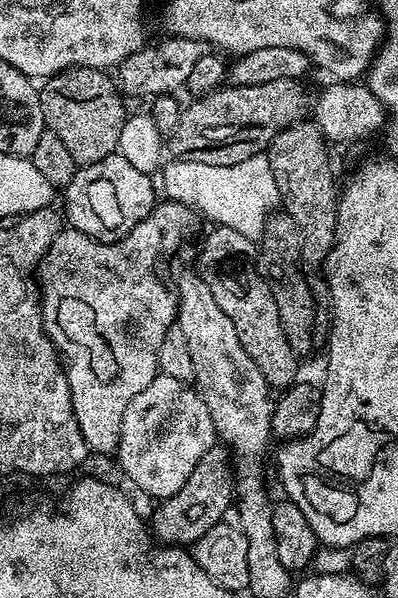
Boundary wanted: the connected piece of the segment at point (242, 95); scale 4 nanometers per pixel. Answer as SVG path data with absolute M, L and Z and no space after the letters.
M298 80L265 82L261 86L223 86L202 98L192 99L195 101L180 111L177 126L169 133L170 155L185 162L205 162L205 166L233 166L237 162L245 162L245 158L264 155L281 130L308 119L313 108L313 96L303 86Z

